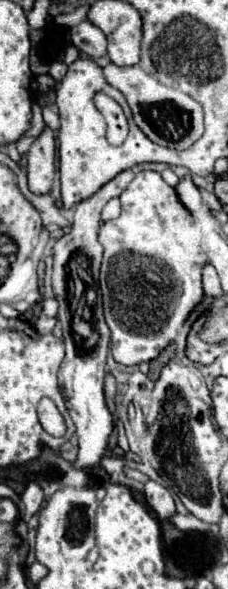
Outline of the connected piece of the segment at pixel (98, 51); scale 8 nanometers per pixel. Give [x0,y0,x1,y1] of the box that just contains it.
[70,20,106,60]

